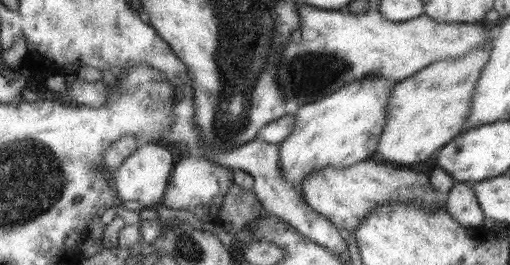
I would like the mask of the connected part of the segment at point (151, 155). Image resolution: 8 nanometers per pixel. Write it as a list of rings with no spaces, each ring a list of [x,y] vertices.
[[[140,143],[137,149],[109,175],[109,185],[115,191],[119,202],[137,201],[144,208],[151,208],[160,202],[164,195],[174,165],[174,159],[166,143]]]

